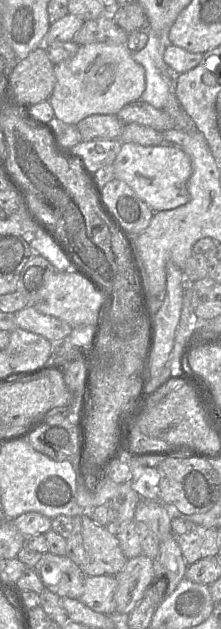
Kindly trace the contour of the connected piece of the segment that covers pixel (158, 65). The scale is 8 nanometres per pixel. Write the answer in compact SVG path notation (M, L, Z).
M147 29L148 41L146 46L135 53L133 59L145 70L146 88L142 100L157 109L163 110L171 89L171 82L176 74L163 60L165 48L169 45L167 34L157 33Z

